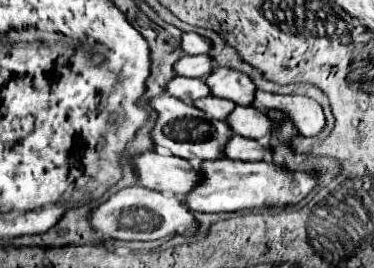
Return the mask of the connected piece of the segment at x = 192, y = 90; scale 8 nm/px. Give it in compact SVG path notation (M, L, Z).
M174 77L166 83L164 87L166 93L170 93L172 97L178 97L184 103L192 103L200 97L210 95L208 85L202 79L188 79L188 77Z

